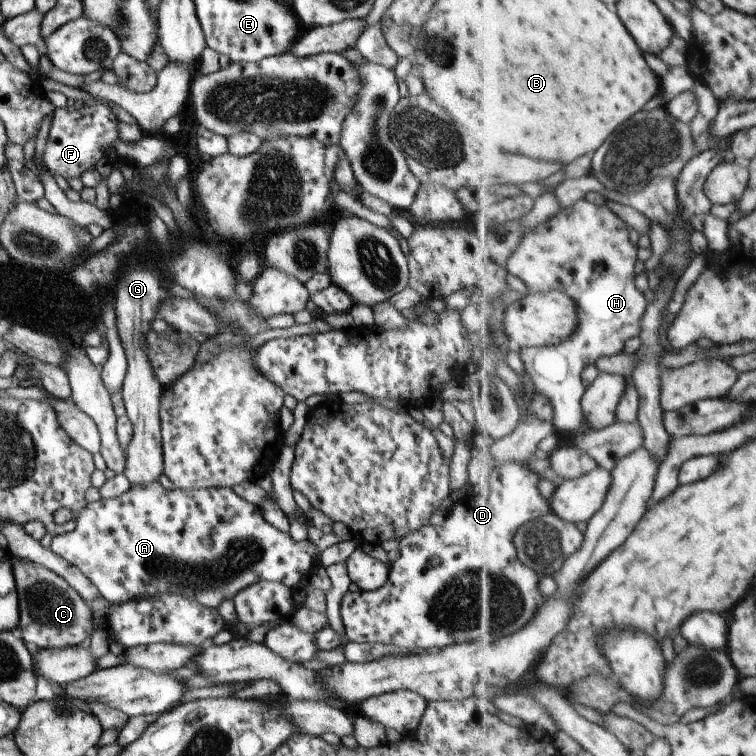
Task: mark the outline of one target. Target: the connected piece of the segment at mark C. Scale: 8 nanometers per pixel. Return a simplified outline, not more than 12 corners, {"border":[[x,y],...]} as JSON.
{"border":[[12,560],[23,642],[88,645],[93,611],[60,576]]}

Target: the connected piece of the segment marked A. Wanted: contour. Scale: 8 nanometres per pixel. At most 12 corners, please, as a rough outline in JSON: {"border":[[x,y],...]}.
{"border":[[230,487],[87,504],[51,550],[111,605],[304,588],[321,551]]}

